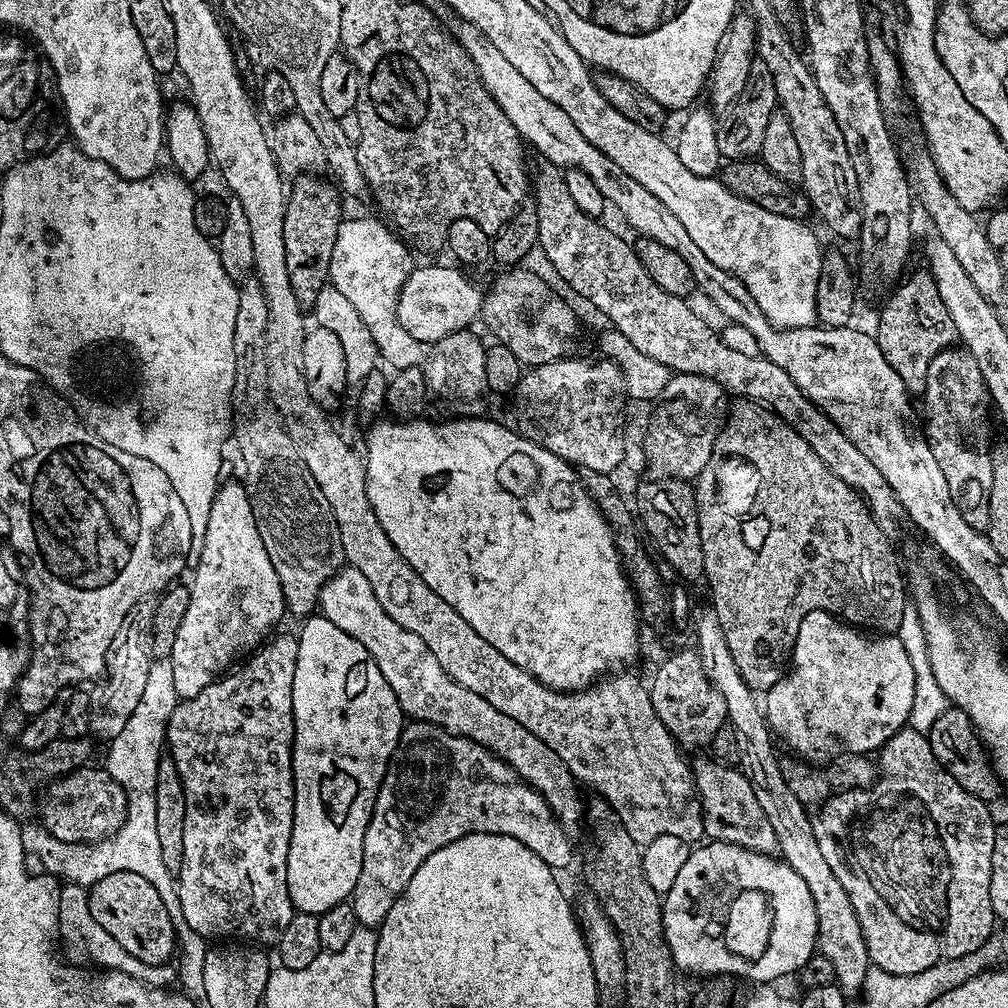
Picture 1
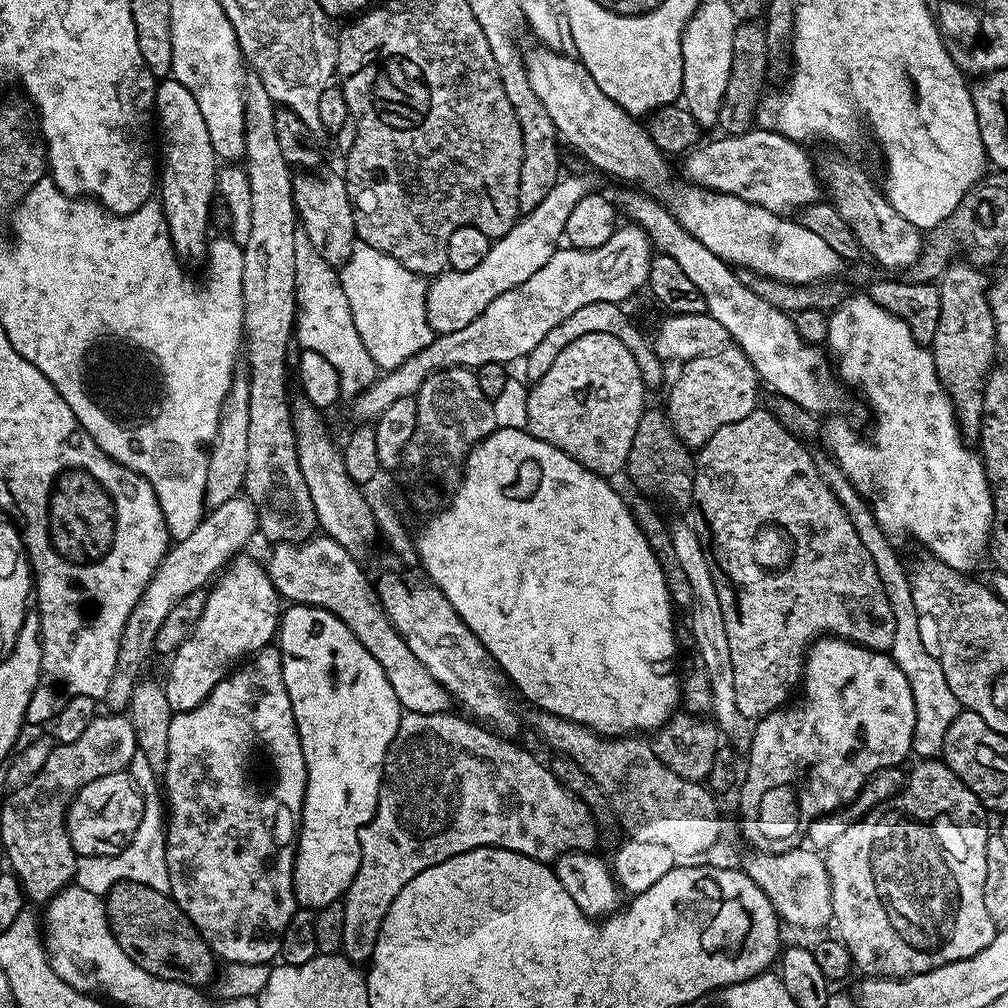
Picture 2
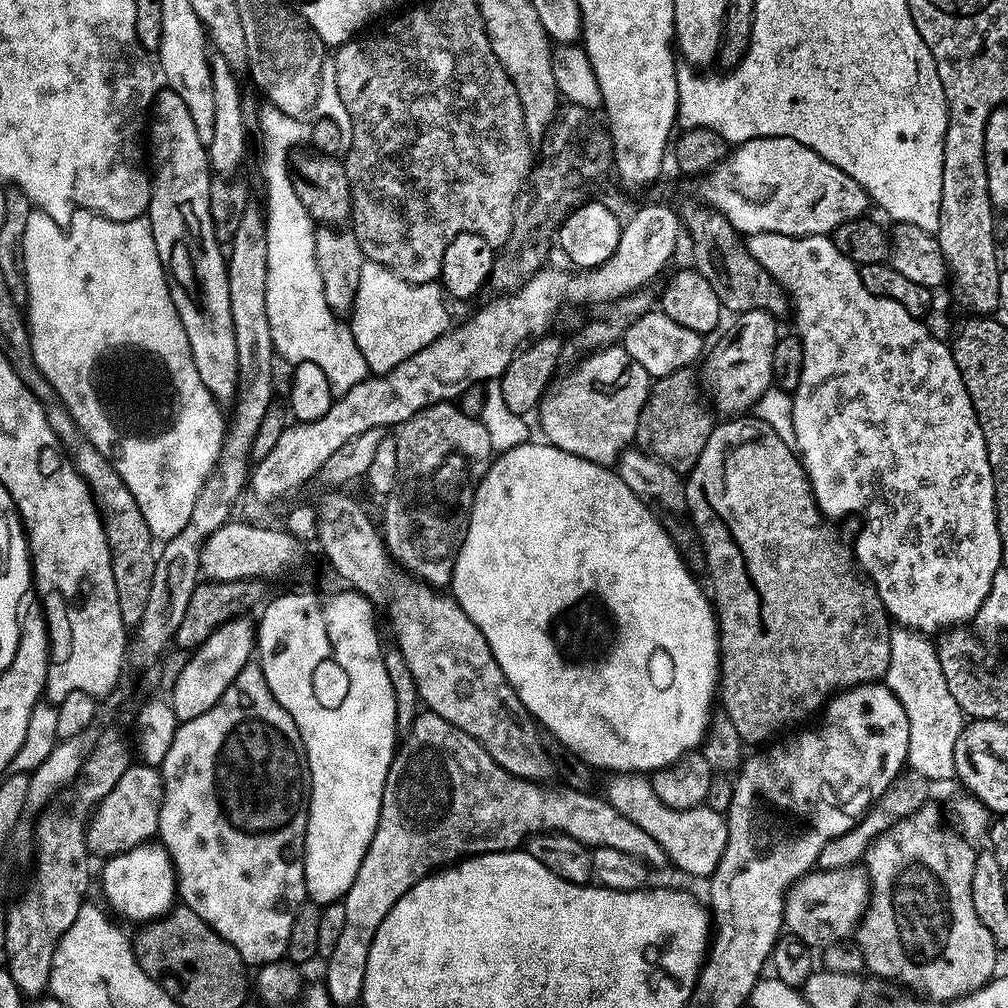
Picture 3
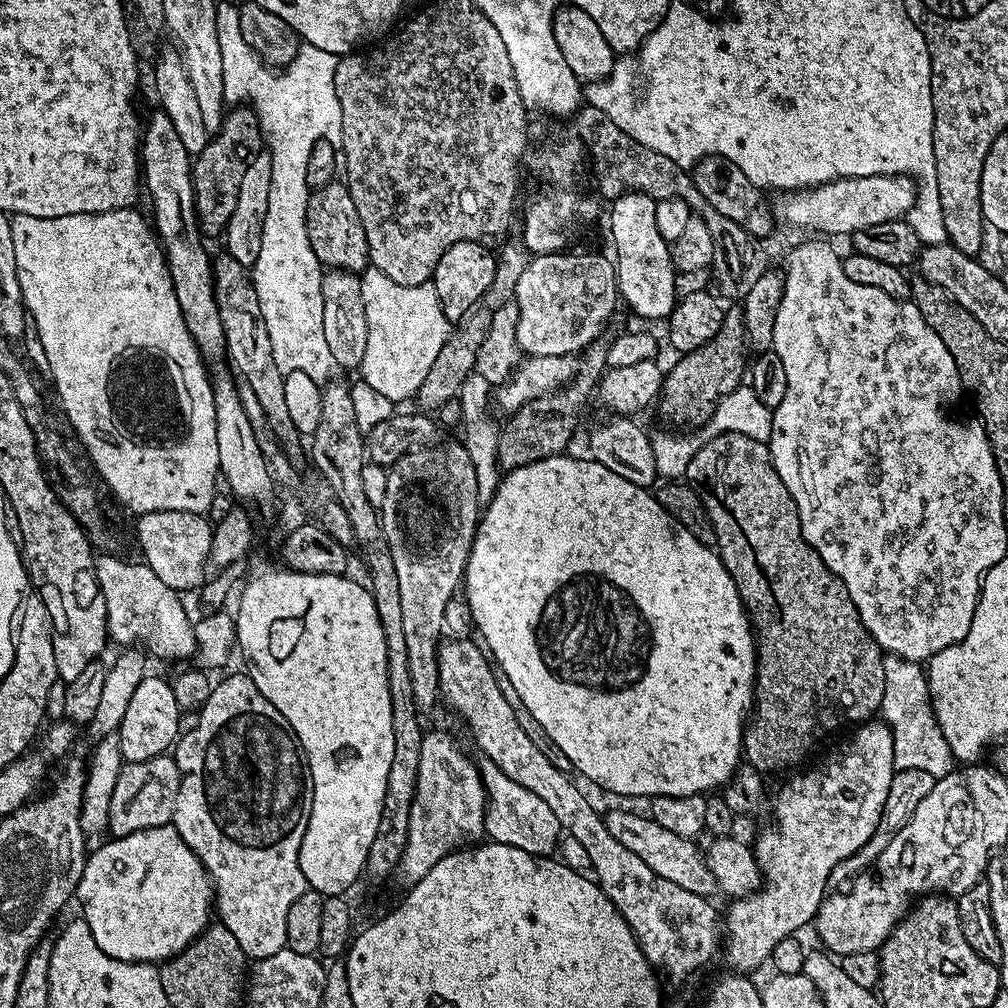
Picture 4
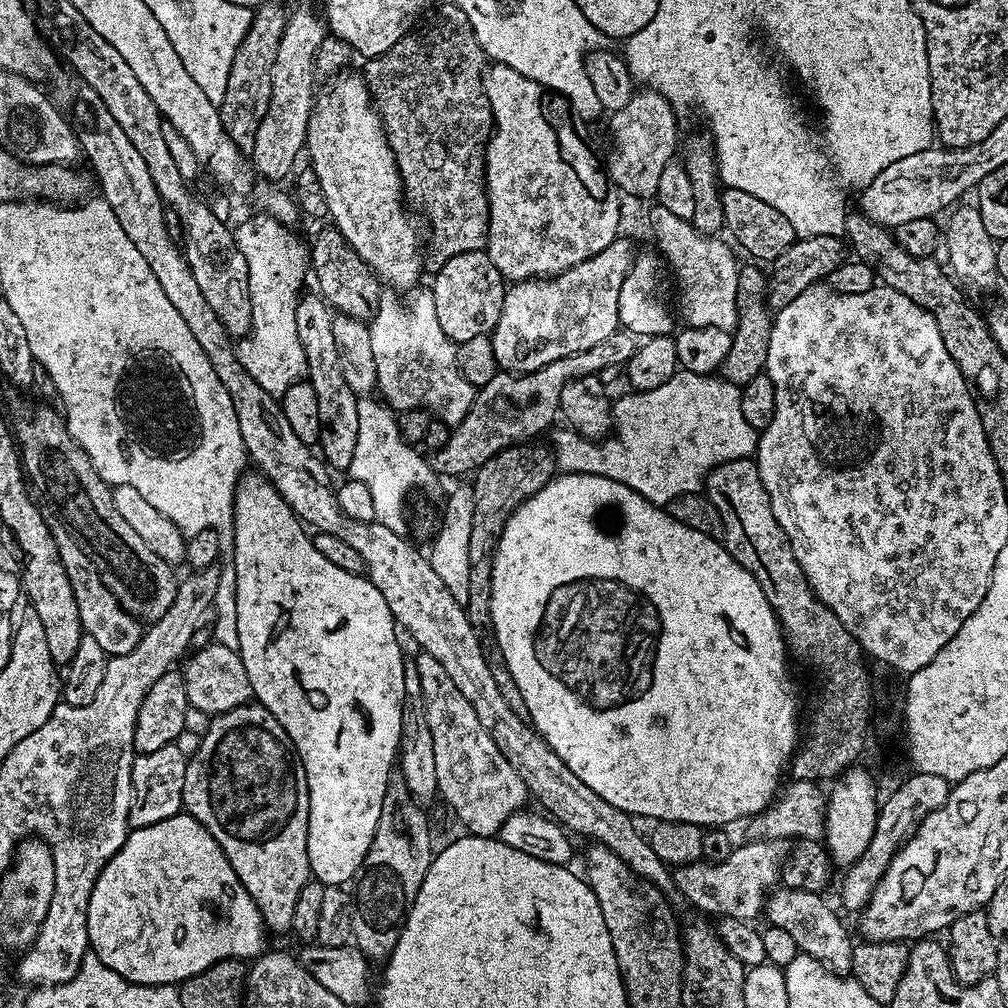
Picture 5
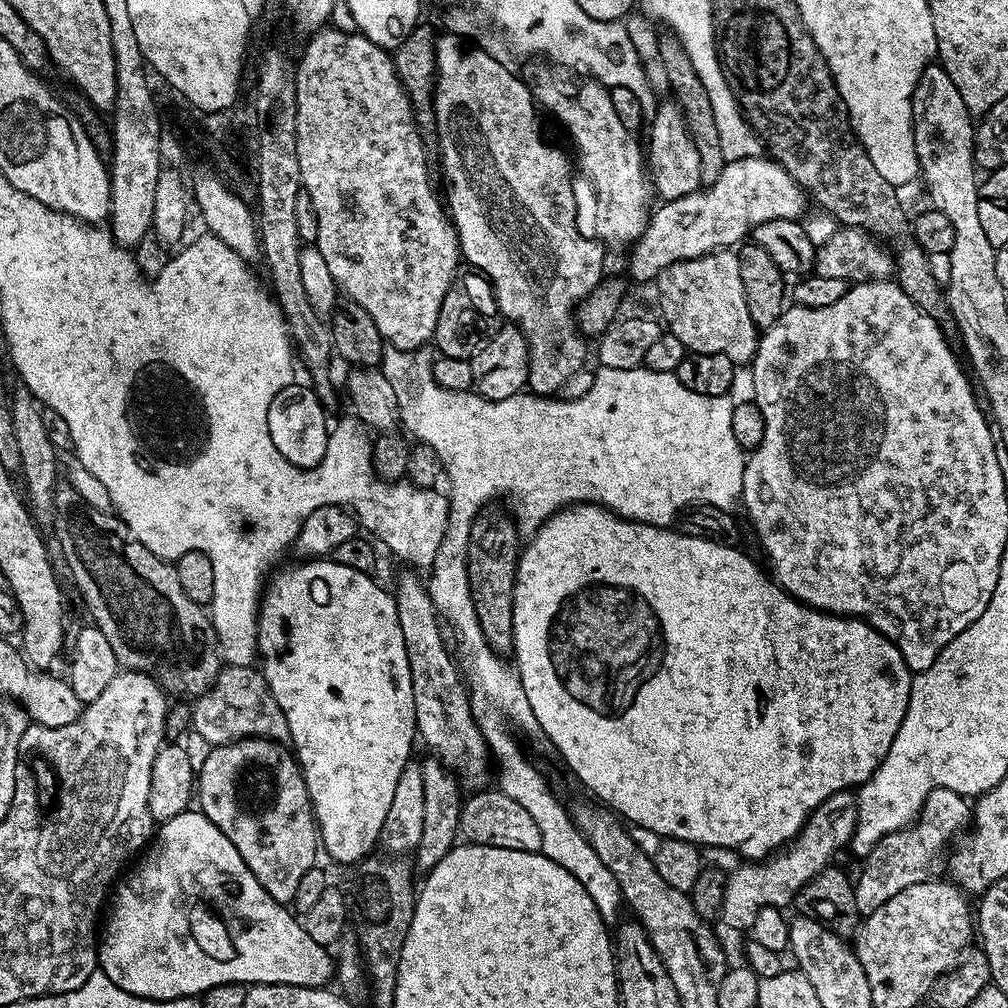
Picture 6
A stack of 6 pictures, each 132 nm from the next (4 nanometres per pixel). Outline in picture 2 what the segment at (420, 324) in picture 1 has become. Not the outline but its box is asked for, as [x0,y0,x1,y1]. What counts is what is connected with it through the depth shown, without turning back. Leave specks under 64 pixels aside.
[426,175,590,334]

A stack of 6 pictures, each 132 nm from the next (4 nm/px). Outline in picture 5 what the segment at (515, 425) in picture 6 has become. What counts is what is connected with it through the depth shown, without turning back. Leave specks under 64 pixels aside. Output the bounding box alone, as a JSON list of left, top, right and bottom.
[370,291,757,506]

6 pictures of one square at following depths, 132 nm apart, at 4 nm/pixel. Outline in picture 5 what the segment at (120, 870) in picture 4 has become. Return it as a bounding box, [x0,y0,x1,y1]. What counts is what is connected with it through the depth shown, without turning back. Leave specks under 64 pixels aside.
[86,814,266,986]

